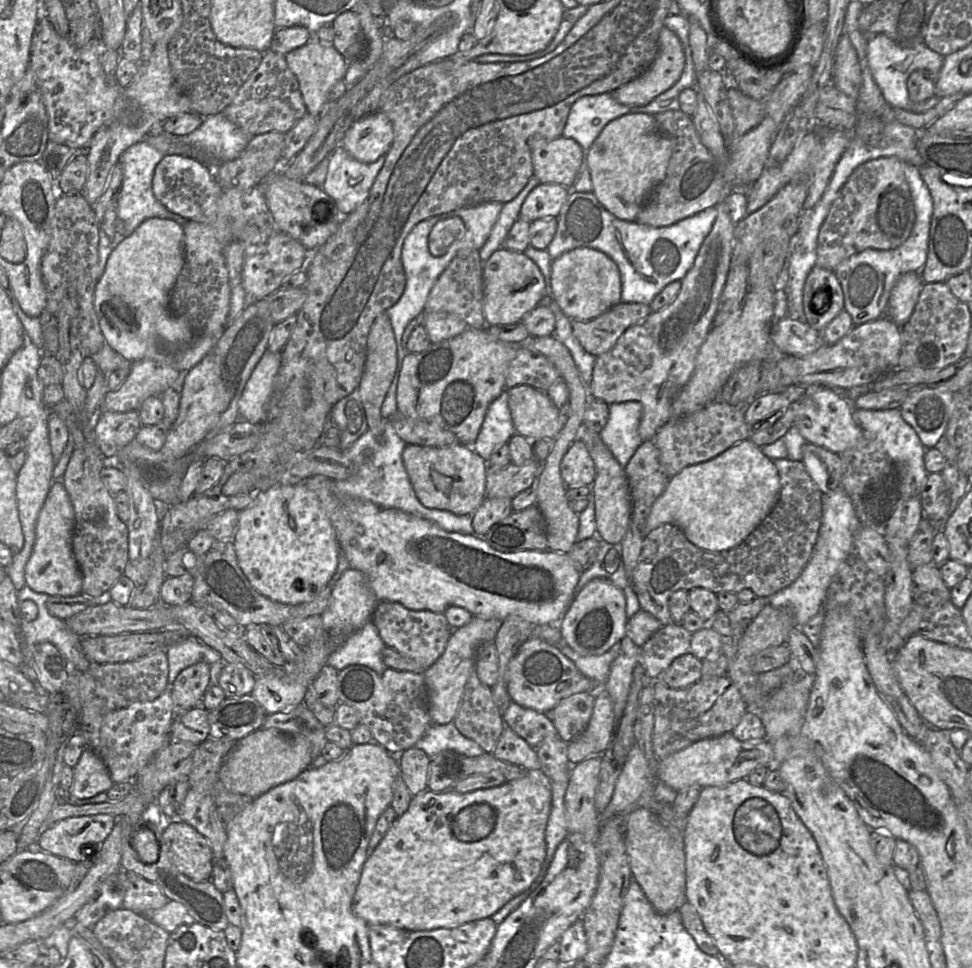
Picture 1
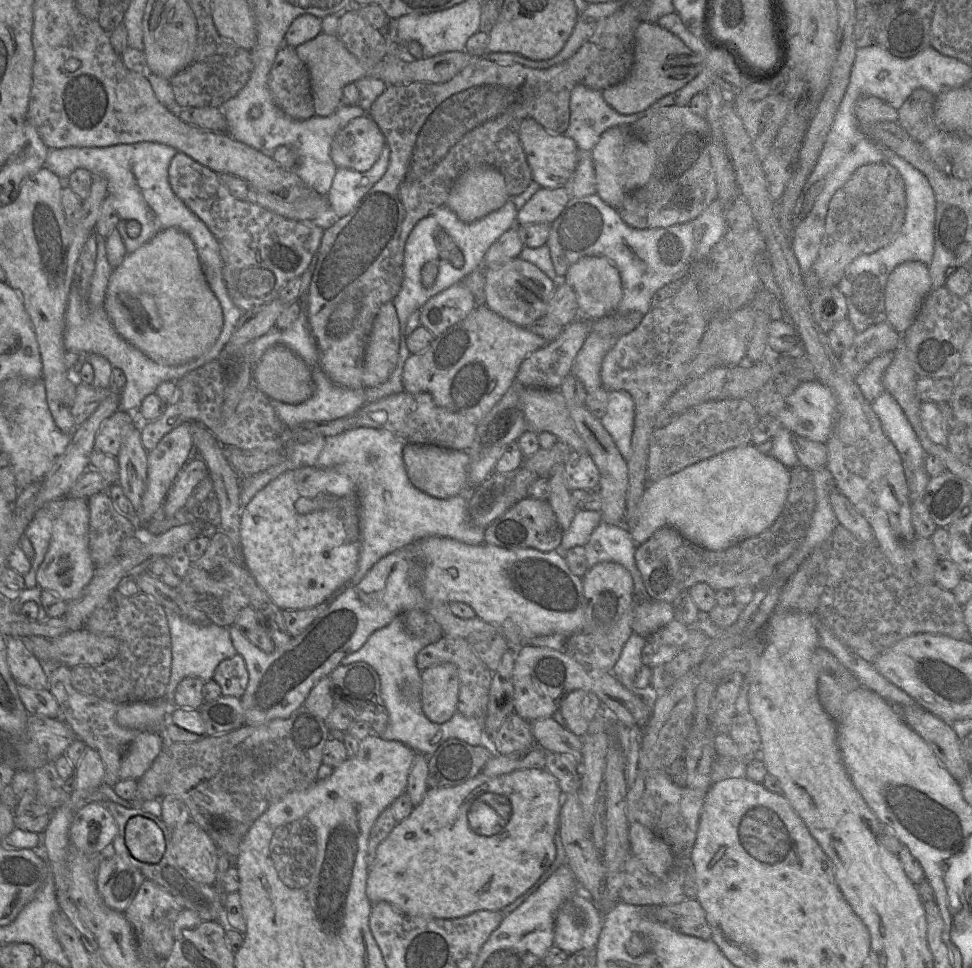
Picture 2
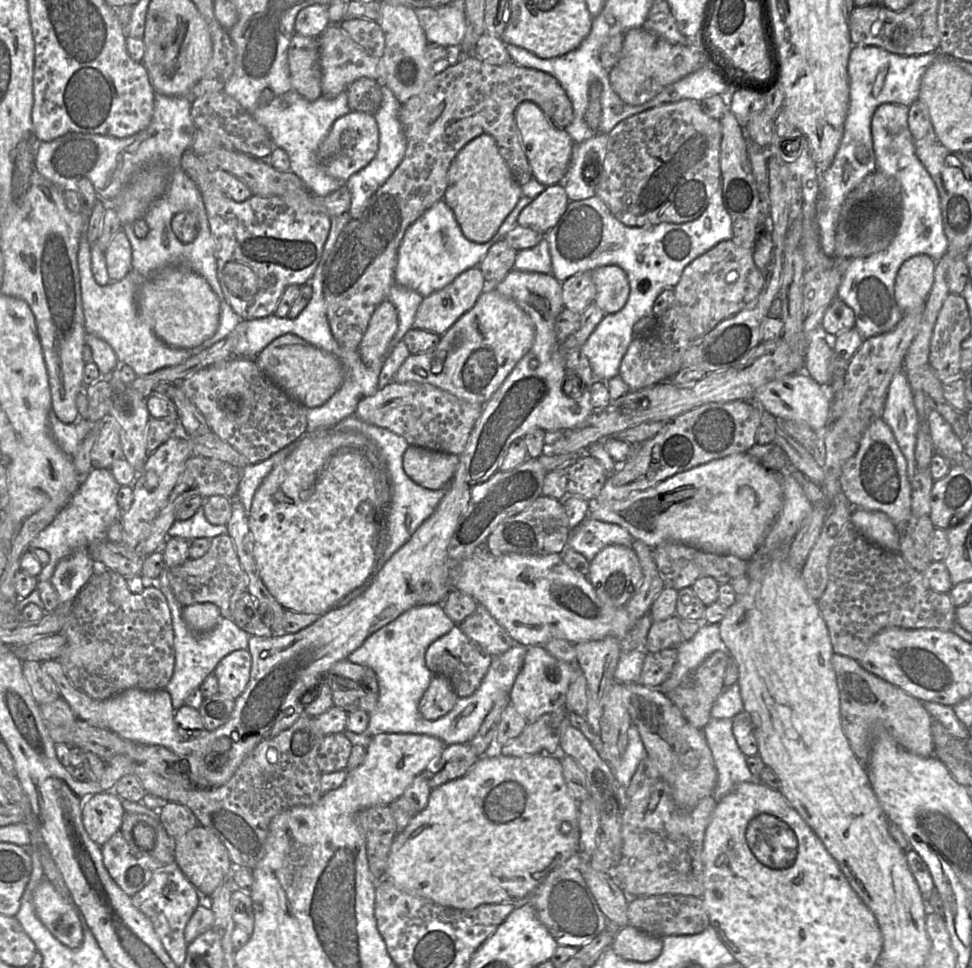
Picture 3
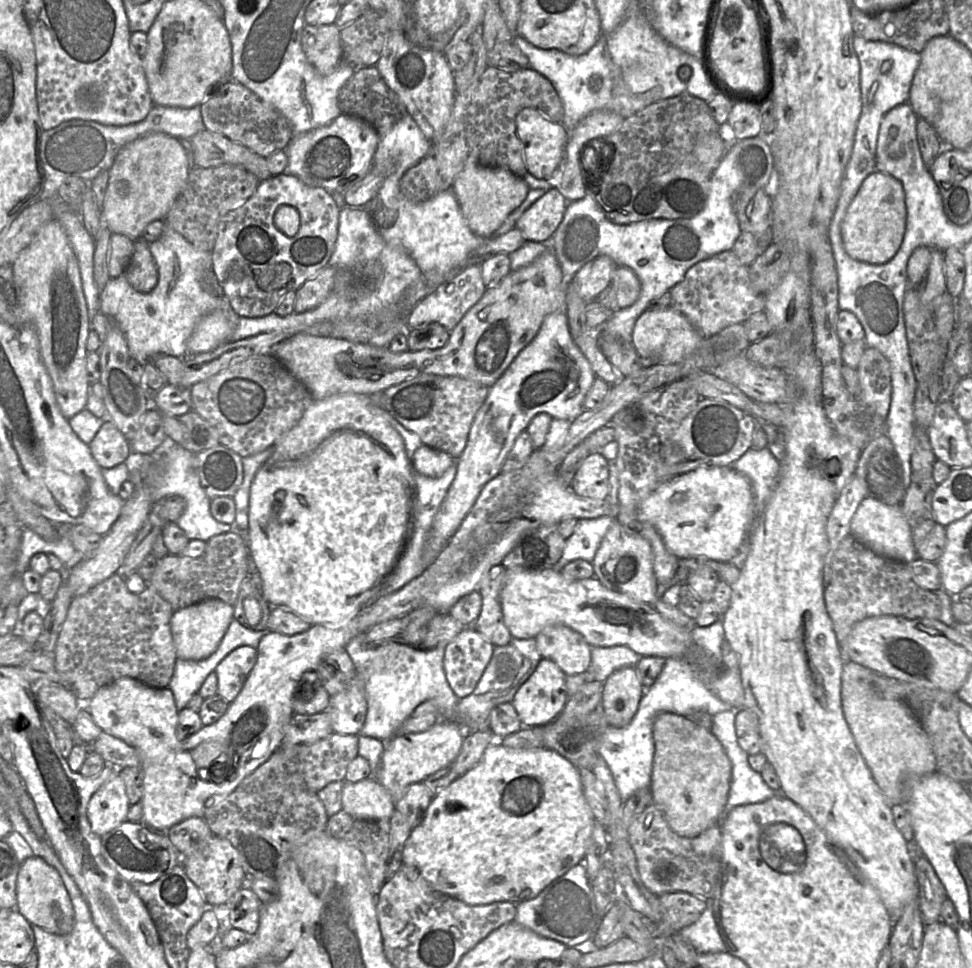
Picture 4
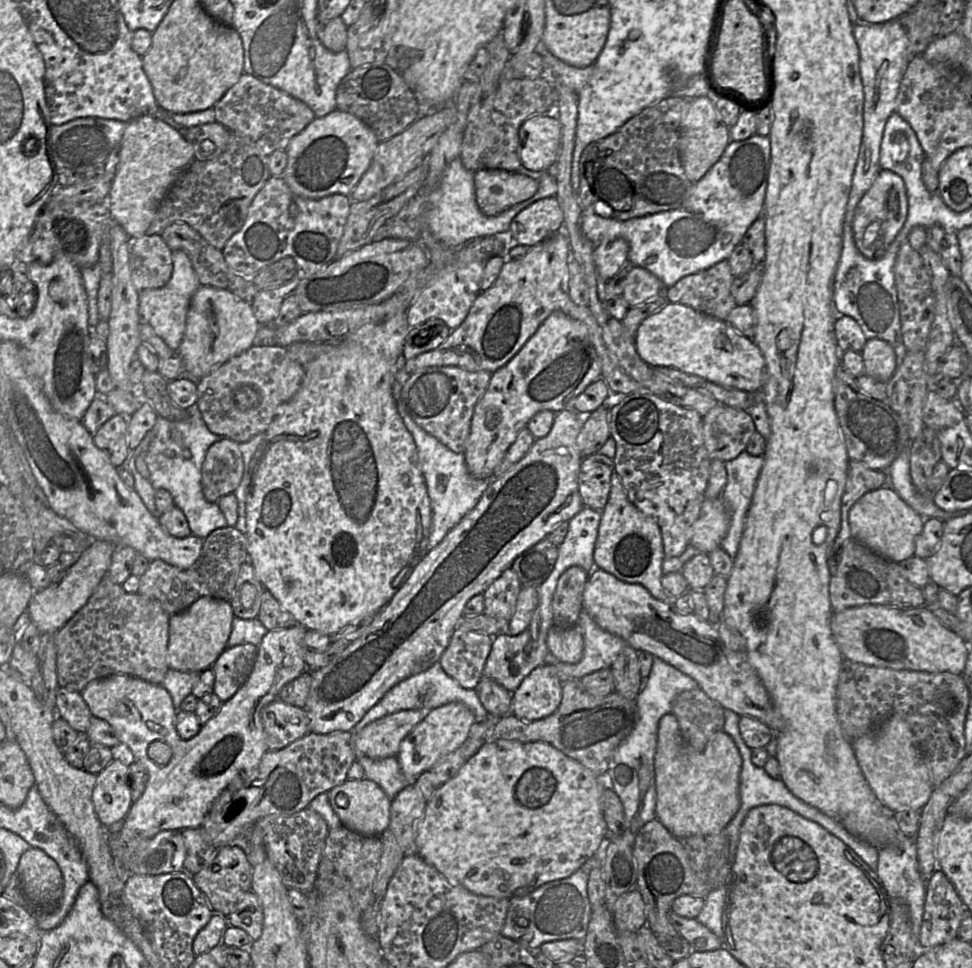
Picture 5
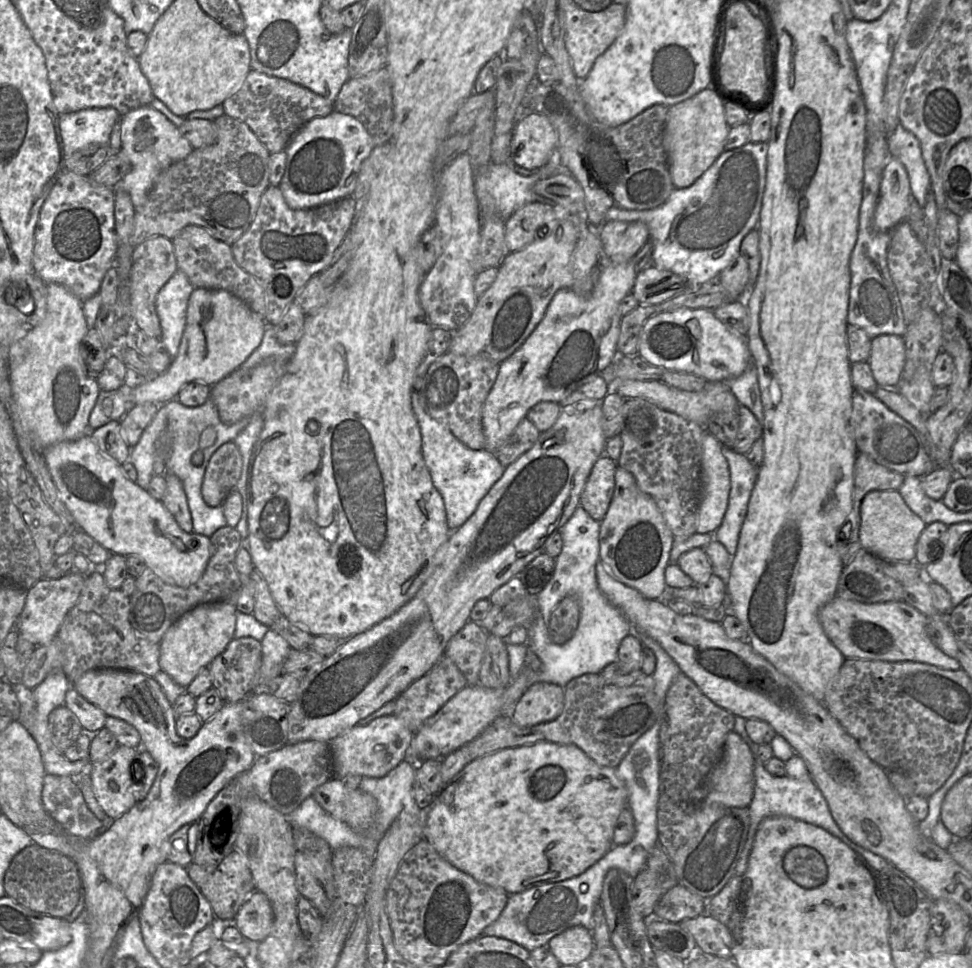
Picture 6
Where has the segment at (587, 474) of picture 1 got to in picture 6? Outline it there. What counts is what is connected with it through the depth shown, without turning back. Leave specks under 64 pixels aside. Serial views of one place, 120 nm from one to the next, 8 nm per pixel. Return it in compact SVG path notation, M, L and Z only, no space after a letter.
M603 454L593 465L581 494L580 505L600 523L614 494L617 466L616 461Z

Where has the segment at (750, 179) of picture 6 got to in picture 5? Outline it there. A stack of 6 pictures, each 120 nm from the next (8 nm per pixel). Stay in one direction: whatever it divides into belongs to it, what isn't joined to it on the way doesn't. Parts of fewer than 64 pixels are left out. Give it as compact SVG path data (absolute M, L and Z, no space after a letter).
M755 134L742 141L730 141L720 159L699 181L692 184L681 207L625 221L603 217L595 212L595 208L587 207L582 209L581 214L582 233L594 245L603 240L625 239L629 245L628 261L633 266L648 270L662 281L665 288L669 288L687 275L708 269L730 258L734 248L743 241L751 224L764 214L770 159L769 136Z

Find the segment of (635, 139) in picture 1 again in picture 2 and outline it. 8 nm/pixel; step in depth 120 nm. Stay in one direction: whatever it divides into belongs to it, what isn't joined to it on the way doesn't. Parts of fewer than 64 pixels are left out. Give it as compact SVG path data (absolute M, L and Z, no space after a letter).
M628 126L606 130L590 152L596 177L596 194L608 205L618 209L625 195L645 184L656 165L656 153L634 136Z

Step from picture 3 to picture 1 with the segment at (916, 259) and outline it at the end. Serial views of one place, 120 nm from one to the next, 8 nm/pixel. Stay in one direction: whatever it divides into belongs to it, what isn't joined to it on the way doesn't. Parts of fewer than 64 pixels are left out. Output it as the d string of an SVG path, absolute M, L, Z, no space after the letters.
M908 272L903 274L892 288L886 316L899 328L911 317L924 284L918 272Z

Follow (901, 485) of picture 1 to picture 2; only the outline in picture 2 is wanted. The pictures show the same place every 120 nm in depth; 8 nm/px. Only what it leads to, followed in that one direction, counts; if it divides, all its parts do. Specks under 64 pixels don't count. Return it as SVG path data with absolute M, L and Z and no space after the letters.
M883 392L871 404L878 416L883 430L897 449L904 466L908 484L917 469L924 466L924 452L916 433L897 401L887 392Z

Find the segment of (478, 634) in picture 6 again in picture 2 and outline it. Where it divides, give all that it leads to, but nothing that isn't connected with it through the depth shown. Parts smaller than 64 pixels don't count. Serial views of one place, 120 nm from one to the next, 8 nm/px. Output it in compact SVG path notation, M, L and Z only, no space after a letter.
M443 636L440 640L427 645L416 656L416 664L420 671L432 668L441 663L452 663L459 675L459 694L457 710L467 717L474 717L484 721L489 704L489 693L493 672L477 656L466 639Z

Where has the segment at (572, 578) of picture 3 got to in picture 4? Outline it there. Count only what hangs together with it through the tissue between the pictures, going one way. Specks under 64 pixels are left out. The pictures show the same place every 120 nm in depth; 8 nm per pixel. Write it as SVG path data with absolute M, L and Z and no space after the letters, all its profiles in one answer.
M553 568L538 572L507 569L500 603L514 638L535 638L545 627L562 624L581 633L591 647L625 645L641 656L663 658L681 657L691 651L691 629L665 619L647 603L606 588L595 576L569 580Z

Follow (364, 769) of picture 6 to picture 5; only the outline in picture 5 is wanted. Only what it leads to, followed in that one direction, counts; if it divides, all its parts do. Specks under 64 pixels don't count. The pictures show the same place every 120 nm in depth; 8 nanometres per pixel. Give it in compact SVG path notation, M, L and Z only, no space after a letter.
M402 710L377 719L360 731L354 732L356 758L396 757L401 742L424 719L426 711L430 710Z

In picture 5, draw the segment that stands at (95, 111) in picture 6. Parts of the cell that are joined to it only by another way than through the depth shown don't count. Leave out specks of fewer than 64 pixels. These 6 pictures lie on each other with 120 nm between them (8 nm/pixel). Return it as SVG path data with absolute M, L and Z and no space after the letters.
M82 117L53 125L48 139L48 154L58 173L62 169L75 169L84 165L103 167L109 154L119 149L127 123L115 119Z

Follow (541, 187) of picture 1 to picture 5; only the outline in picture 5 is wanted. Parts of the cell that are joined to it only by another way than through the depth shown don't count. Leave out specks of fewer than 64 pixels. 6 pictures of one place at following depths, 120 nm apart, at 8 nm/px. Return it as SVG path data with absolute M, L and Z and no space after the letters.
M545 197L512 220L509 237L516 244L533 247L561 231L563 226L564 212L557 197Z

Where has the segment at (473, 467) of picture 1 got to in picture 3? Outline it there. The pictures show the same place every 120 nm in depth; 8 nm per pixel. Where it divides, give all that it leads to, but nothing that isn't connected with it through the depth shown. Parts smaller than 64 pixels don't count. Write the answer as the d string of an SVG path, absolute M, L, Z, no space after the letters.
M410 445L403 455L406 474L418 485L438 490L447 488L459 463L459 456Z

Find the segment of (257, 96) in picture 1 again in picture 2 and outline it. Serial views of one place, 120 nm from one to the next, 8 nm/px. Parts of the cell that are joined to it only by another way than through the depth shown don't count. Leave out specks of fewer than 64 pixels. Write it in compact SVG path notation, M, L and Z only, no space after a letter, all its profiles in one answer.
M284 45L277 53L268 81L275 104L290 118L307 120L315 115L310 75L295 49Z

